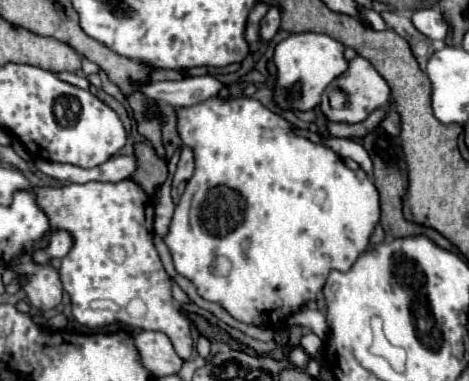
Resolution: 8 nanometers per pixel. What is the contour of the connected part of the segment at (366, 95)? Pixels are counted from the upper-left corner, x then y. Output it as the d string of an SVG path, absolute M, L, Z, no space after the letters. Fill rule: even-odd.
M356 56L356 58L352 58L352 60L348 62L348 70L346 70L344 74L340 74L340 76L326 88L326 92L322 94L320 110L322 110L322 114L324 114L330 122L356 124L356 122L366 120L366 116L368 116L370 112L374 112L376 108L380 108L382 104L386 104L388 98L390 98L390 86L386 84L386 80L372 68L372 64L370 64L368 60L364 60L362 56ZM336 88L344 90L344 92L348 94L348 98L350 98L350 104L348 104L348 108L344 108L344 110L334 110L334 108L330 108L330 104L328 104L328 92L332 92L332 90L336 90Z

